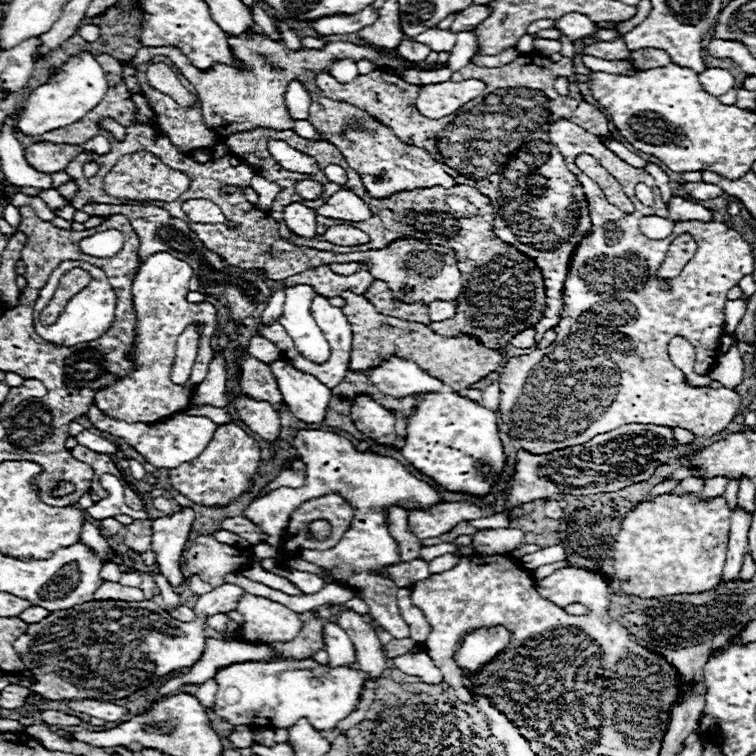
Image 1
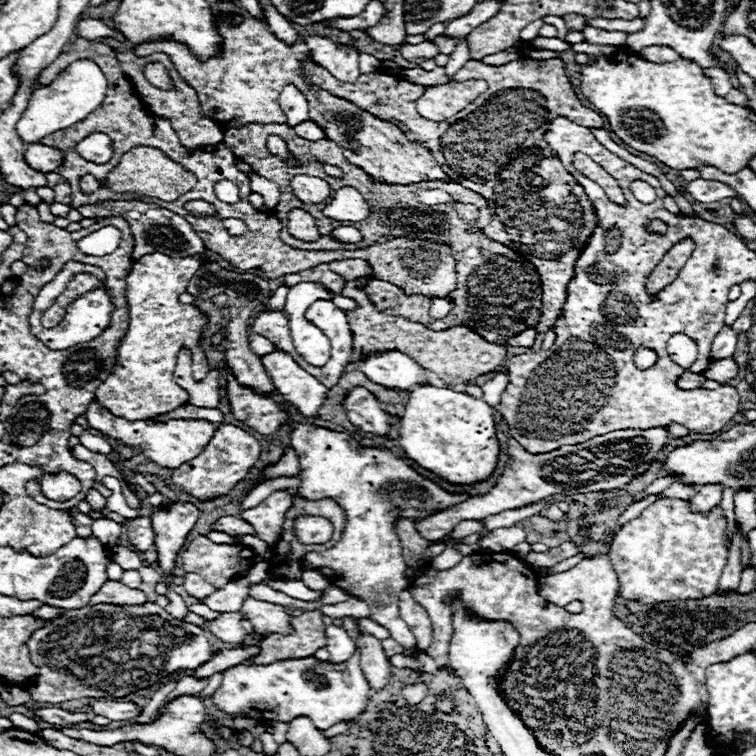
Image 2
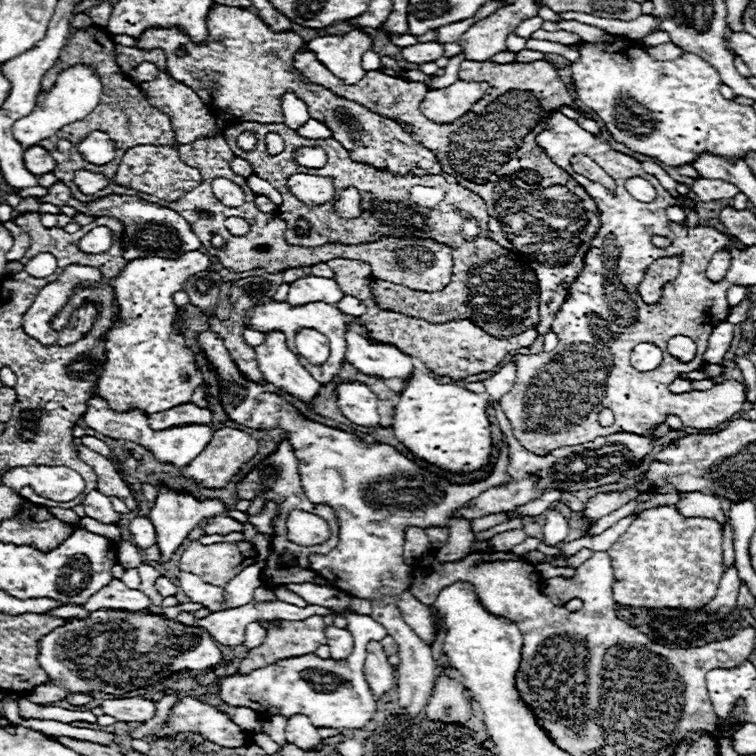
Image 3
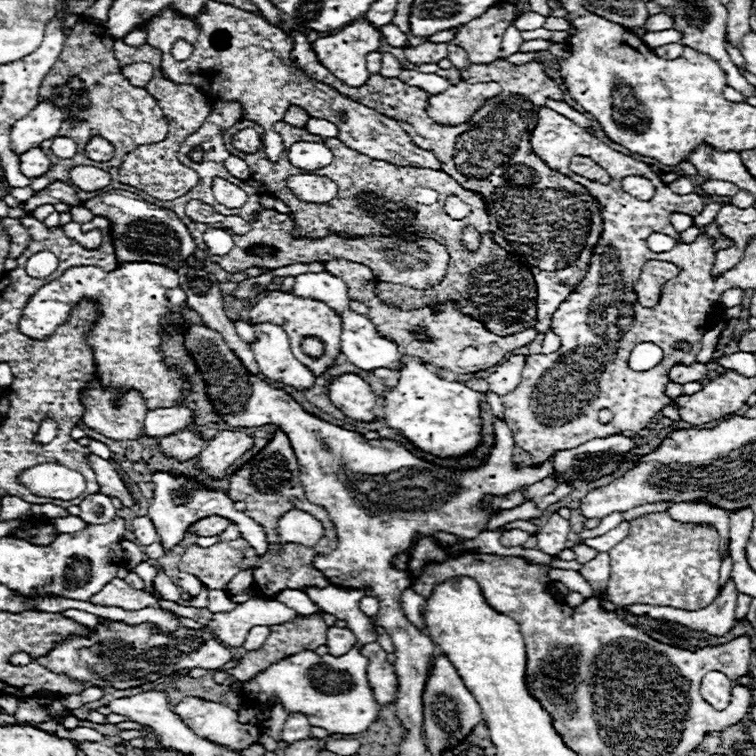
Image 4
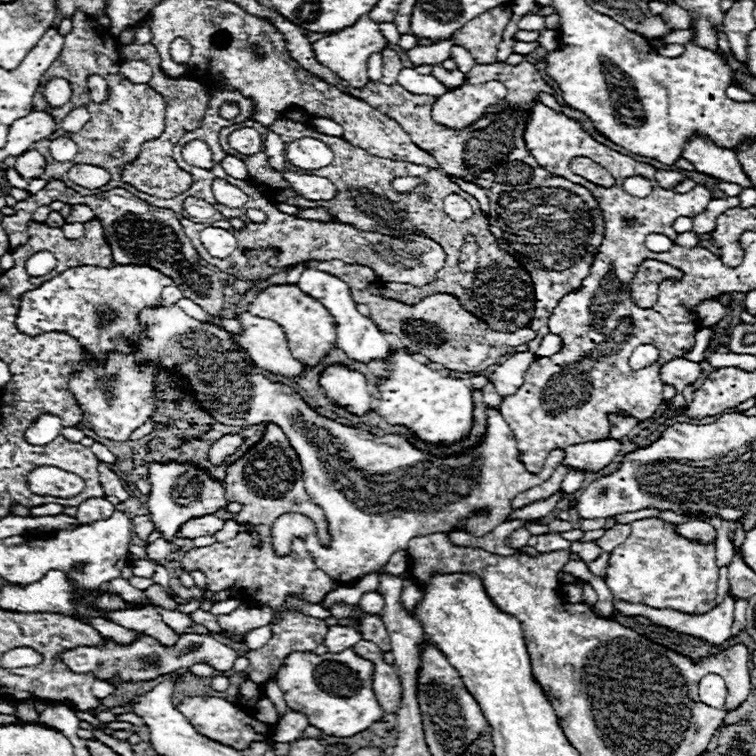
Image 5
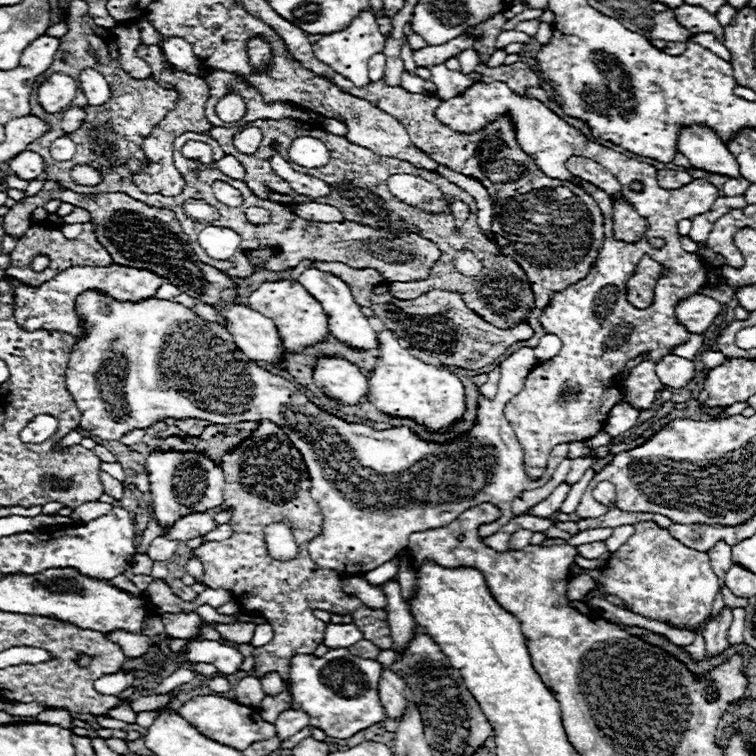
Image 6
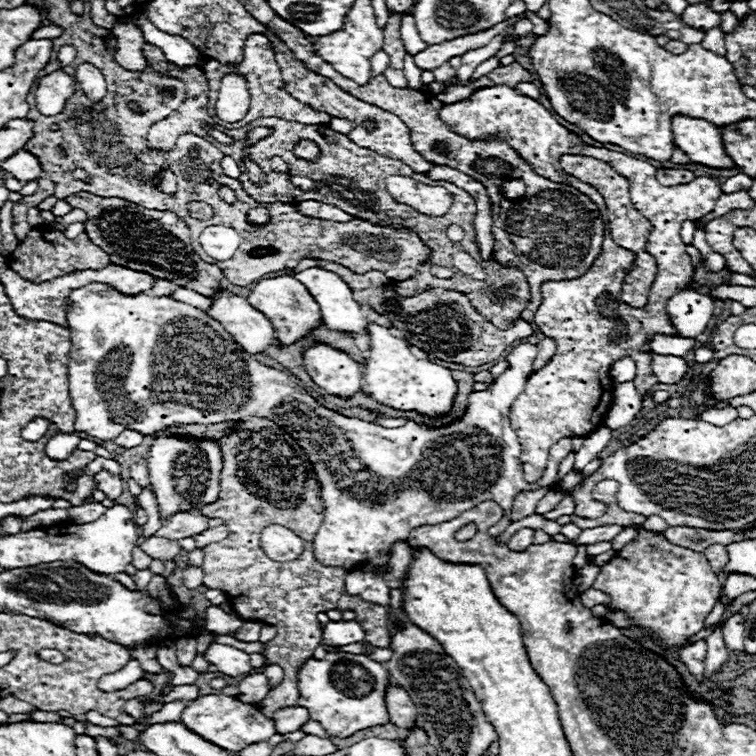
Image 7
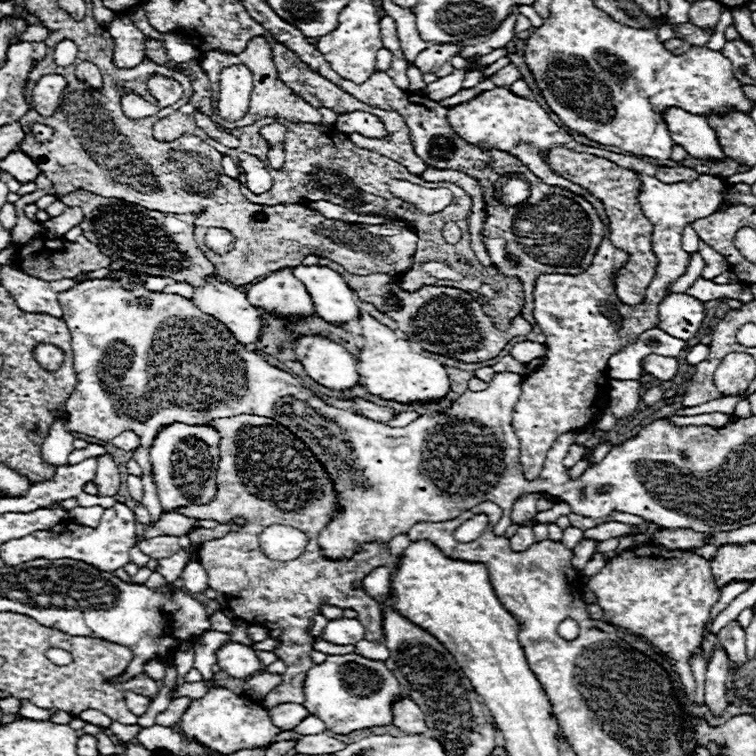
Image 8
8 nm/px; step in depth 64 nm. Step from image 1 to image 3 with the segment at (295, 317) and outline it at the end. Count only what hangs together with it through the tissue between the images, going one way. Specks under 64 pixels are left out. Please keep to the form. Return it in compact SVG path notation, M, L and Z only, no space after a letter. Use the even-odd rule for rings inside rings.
M304 276L290 284L288 302L290 304L308 304L310 300L326 300L334 306L344 298L338 282L334 278L320 278L320 276Z

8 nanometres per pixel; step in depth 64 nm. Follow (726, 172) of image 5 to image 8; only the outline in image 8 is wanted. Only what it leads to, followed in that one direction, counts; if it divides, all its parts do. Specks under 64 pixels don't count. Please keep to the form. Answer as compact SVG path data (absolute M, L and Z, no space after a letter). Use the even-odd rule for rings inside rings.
M668 108L664 120L674 144L680 144L692 158L724 158L716 132L708 126L704 116L690 114L682 108Z

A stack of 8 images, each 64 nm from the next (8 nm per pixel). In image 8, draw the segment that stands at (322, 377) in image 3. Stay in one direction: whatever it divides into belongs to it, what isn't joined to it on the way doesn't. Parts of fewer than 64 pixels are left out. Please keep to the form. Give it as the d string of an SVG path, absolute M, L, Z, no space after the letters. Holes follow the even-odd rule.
M280 268L254 282L246 296L250 304L262 306L272 314L282 316L284 320L298 320L300 316L316 314L306 286L296 280L290 268Z

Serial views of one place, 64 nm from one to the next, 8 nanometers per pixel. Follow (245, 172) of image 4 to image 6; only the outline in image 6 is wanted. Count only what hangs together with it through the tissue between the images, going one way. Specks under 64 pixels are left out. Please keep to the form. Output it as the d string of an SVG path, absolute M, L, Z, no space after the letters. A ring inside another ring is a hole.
M188 141L182 148L182 154L189 158L201 162L205 166L212 166L211 148L207 144L199 141ZM226 155L222 160L214 162L214 166L220 168L226 176L230 176L234 179L242 180L245 175L245 169L243 166L238 160L234 160L231 155Z

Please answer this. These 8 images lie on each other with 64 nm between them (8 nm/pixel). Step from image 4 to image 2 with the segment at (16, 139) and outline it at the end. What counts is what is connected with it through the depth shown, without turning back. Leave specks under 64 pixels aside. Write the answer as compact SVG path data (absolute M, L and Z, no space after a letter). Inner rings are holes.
M76 60L74 64L64 68L50 86L40 86L34 90L28 110L16 124L16 132L22 142L34 144L44 136L86 118L102 104L104 94L106 94L106 78L102 70L92 60Z

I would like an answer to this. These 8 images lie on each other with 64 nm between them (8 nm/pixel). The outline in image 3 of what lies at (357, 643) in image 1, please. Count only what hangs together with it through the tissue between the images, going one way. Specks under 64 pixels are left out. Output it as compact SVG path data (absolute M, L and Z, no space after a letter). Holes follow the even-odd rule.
M370 642L366 646L366 664L364 674L376 698L384 696L390 688L394 688L394 666L388 662L386 652L380 642Z

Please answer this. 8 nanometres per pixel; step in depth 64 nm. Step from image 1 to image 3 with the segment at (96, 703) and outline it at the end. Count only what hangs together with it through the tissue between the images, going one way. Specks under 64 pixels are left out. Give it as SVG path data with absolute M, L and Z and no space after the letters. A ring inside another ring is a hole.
M112 698L102 702L100 708L122 722L148 722L156 712L156 704L148 698Z

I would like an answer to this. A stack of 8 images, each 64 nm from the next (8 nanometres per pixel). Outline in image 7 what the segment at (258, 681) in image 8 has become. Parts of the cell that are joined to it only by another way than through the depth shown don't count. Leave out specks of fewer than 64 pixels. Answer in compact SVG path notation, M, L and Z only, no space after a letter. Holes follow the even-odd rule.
M250 674L240 682L238 688L240 688L240 694L238 694L240 700L256 704L256 702L264 700L264 696L268 694L270 680L264 674Z

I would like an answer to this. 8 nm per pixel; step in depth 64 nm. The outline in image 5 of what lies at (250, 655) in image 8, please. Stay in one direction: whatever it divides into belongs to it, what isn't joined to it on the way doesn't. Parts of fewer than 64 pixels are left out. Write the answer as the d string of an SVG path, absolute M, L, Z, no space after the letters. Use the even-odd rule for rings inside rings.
M182 634L178 644L172 648L162 646L150 636L144 636L132 644L132 646L116 646L112 640L106 640L106 648L74 648L70 652L64 652L64 662L74 670L74 672L96 672L98 680L152 680L162 674L170 674L178 668L190 668L194 664L210 664L214 670L228 672L232 670L238 654L230 646L218 642L214 636L200 636L200 634Z

